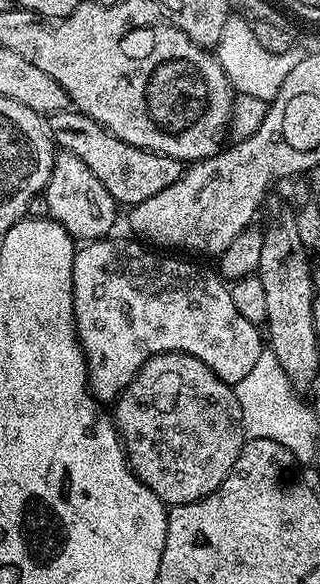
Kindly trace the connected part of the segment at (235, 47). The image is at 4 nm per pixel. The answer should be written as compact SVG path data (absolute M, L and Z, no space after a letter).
M231 16L223 26L223 33L215 47L215 57L224 68L230 86L237 94L254 96L270 102L278 94L288 72L295 68L302 55L295 48L285 53L267 52L257 42L250 23L246 19Z

